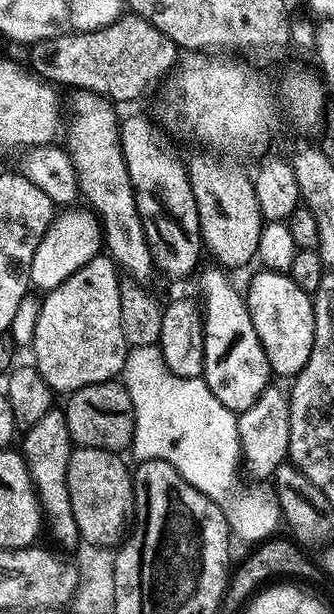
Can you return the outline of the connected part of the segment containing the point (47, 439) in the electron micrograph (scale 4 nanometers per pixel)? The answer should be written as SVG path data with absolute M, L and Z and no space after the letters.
M54 406L46 414L42 414L42 419L26 429L23 436L22 455L28 464L28 472L32 475L41 503L47 515L48 512L52 515L52 532L57 542L60 544L77 543L80 540L80 532L74 522L68 484L66 483L66 470L74 445L70 438L70 430L66 426L63 407Z

